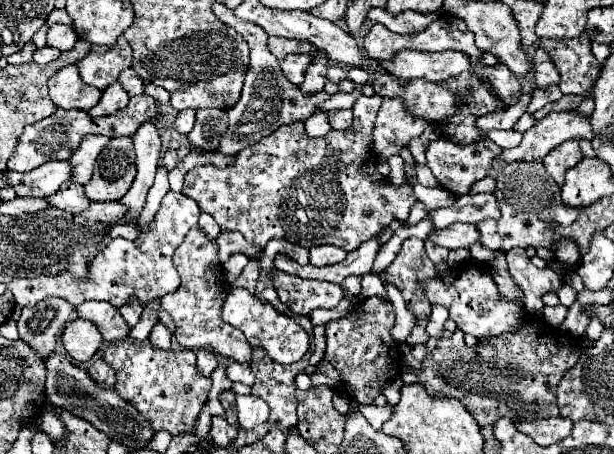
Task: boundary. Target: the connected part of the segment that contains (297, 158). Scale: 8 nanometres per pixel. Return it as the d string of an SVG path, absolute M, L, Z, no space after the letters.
M359 97L353 107L353 123L345 131L331 129L325 137L309 137L305 133L303 121L281 125L269 137L237 153L233 165L223 169L215 165L193 167L185 175L183 195L195 199L203 213L209 213L221 231L239 231L243 237L257 245L265 247L269 239L285 239L289 243L301 245L305 249L317 245L337 245L345 251L357 249L363 241L375 237L385 229L393 219L407 219L411 207L415 205L413 187L403 185L395 189L389 179L377 171L377 155L373 153L373 127L377 109L381 107L383 97Z

